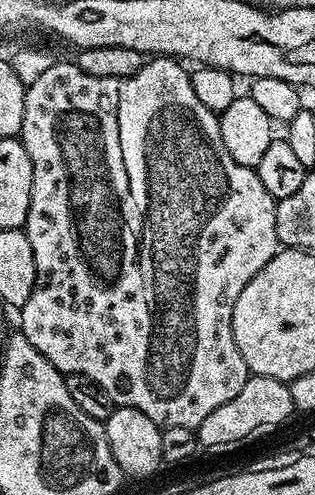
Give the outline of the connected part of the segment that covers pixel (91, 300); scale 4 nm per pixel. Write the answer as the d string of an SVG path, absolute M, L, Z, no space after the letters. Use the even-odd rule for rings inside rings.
M152 57L145 62L141 71L133 74L133 77L136 78L136 163L126 163L124 151L122 151L122 147L118 147L116 121L114 121L116 89L118 89L115 77L90 77L90 73L82 73L82 69L78 69L78 65L74 61L68 61L68 63L58 61L53 67L46 69L46 73L42 73L42 77L38 77L38 81L27 84L24 92L22 129L18 136L20 142L24 144L26 153L30 153L32 162L30 209L23 230L27 231L30 237L30 249L34 249L34 269L36 270L34 293L30 293L30 301L26 301L26 305L19 308L18 311L18 315L20 315L19 334L24 335L26 341L30 341L30 345L34 345L34 349L38 349L38 353L42 353L42 357L46 357L46 361L50 361L50 365L54 365L54 369L61 371L64 376L90 377L90 381L102 385L102 389L106 389L106 393L110 393L110 397L116 402L117 407L138 409L143 415L150 417L150 421L154 421L156 426L161 429L165 427L190 427L193 429L200 427L202 421L206 421L206 417L210 417L210 413L214 413L214 409L218 409L218 405L226 405L226 401L231 401L242 389L242 385L246 385L250 372L246 361L242 361L242 353L238 353L238 345L234 345L234 329L232 328L234 305L238 301L242 289L246 289L246 285L250 285L250 281L255 275L273 259L277 251L281 250L276 232L278 201L273 195L266 193L266 185L262 185L262 181L256 176L253 168L238 165L238 161L234 161L234 157L230 157L230 153L226 153L226 145L222 145L219 114L206 109L206 105L202 105L202 101L198 101L198 96L194 94L192 88L192 76L187 70L184 72L183 66L185 67L183 62L172 57ZM68 109L84 109L84 111L92 111L94 115L98 115L104 135L106 135L106 141L80 141L80 137L68 137L68 141L62 141L60 147L73 146L80 147L80 149L75 154L78 163L62 163L62 167L70 167L65 171L74 171L74 173L65 173L65 182L56 183L60 179L60 173L56 171L54 123L58 119L58 113L68 111ZM104 145L108 147L108 151L102 149ZM92 147L100 147L100 151L92 153ZM88 209L90 211L106 211L108 209L108 213L110 213L108 215L110 223L106 225L106 227L110 227L108 235L112 235L112 237L116 235L116 241L112 241L112 243L118 243L118 247L132 247L132 245L136 247L136 267L130 265L130 261L128 261L128 265L124 265L124 271L134 271L136 275L124 273L122 279L114 287L108 287L108 289L100 287L90 277L90 273L84 269L84 265L78 257L78 251L74 249L72 235L70 235L70 231L80 229L80 221L84 219L86 213L90 213Z

